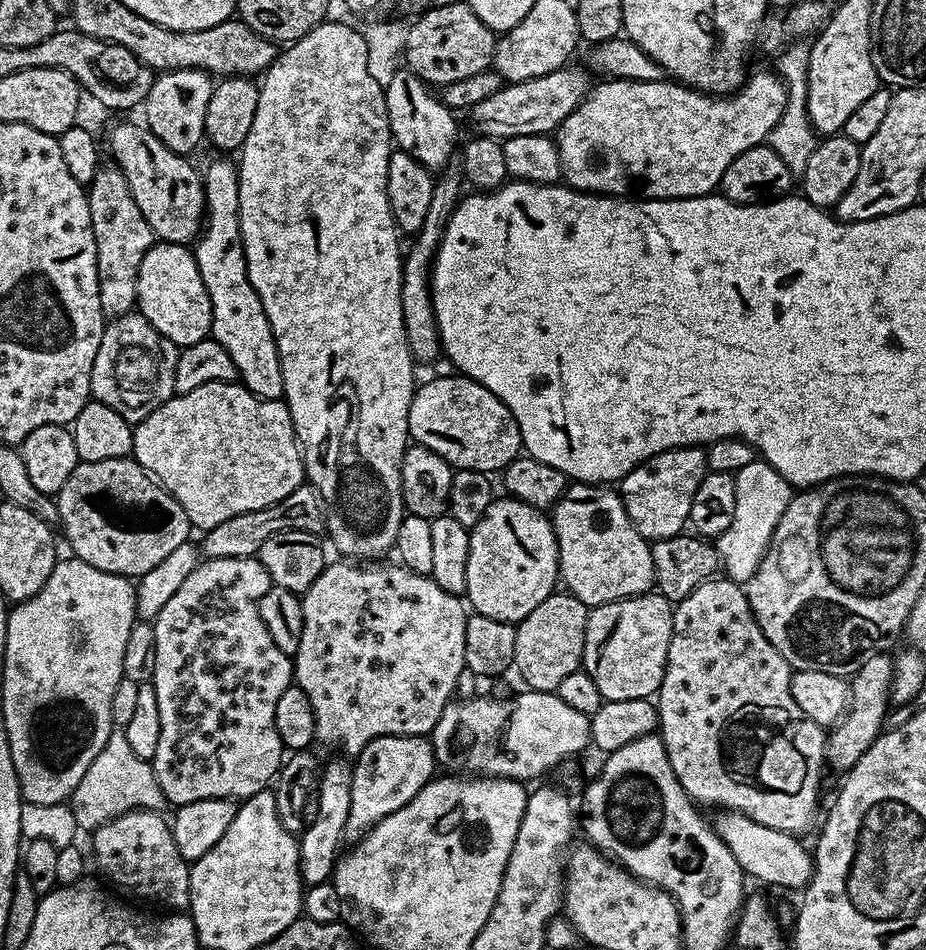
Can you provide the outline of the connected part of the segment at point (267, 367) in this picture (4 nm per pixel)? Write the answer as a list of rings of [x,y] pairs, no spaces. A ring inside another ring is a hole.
[[[220,158],[203,173],[204,203],[206,205],[206,227],[202,235],[195,241],[194,251],[198,270],[202,274],[202,282],[206,282],[206,290],[210,294],[212,303],[212,334],[211,339],[217,340],[234,358],[234,366],[239,379],[245,388],[249,388],[254,395],[262,400],[278,400],[284,395],[282,370],[280,369],[280,355],[276,349],[276,339],[272,333],[270,322],[266,318],[266,310],[254,290],[248,277],[248,263],[244,257],[244,243],[240,237],[240,203],[238,202],[238,168],[231,159]]]

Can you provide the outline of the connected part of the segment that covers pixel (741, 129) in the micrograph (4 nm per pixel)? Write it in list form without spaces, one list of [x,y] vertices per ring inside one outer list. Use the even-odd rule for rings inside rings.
[[[772,70],[756,72],[753,76],[751,73],[739,90],[725,95],[723,98],[716,94],[709,94],[690,88],[686,84],[673,82],[668,78],[658,82],[634,82],[633,80],[613,80],[608,78],[600,83],[604,84],[598,85],[597,88],[595,85],[588,95],[585,96],[584,101],[561,122],[560,127],[554,133],[554,139],[558,146],[558,158],[562,162],[563,183],[570,188],[578,189],[579,192],[598,192],[602,196],[623,196],[625,198],[643,198],[645,200],[685,200],[686,198],[707,196],[715,193],[720,188],[720,180],[723,178],[726,168],[743,151],[763,145],[767,141],[770,130],[774,130],[778,118],[782,118],[782,110],[788,104],[788,95],[784,89],[784,83],[780,81],[780,77]]]

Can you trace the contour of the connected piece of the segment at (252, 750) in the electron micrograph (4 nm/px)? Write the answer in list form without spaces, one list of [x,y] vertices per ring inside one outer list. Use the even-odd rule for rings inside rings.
[[[205,559],[156,615],[156,653],[150,683],[158,702],[160,733],[158,750],[154,750],[150,763],[169,805],[203,800],[243,802],[249,796],[260,796],[280,770],[286,749],[274,726],[274,706],[278,706],[282,690],[293,687],[294,660],[274,646],[270,630],[262,622],[260,599],[273,586],[259,559]]]

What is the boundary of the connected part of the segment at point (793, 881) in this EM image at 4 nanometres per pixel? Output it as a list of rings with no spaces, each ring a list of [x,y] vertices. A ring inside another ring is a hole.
[[[720,810],[715,813],[714,827],[716,833],[726,842],[730,854],[738,862],[745,877],[761,880],[772,888],[797,888],[803,890],[809,887],[814,876],[814,856],[804,849],[799,835],[791,832],[779,832],[770,826],[762,826],[740,812]]]

